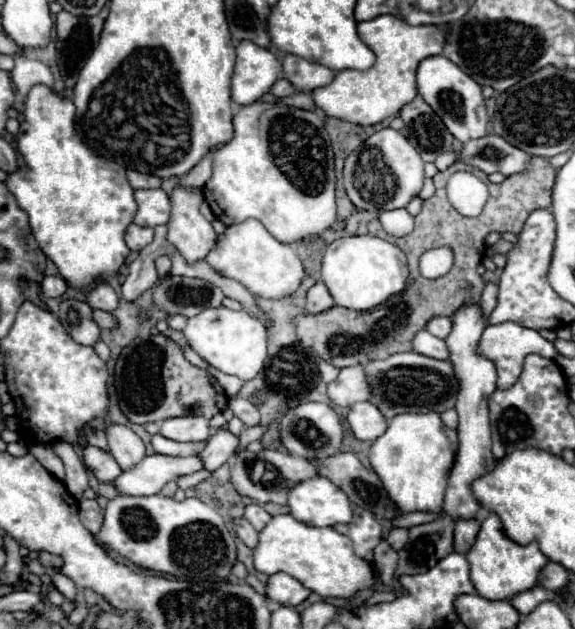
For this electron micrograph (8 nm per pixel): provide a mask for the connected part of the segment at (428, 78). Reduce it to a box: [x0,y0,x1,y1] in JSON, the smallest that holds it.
[418,55,488,143]

